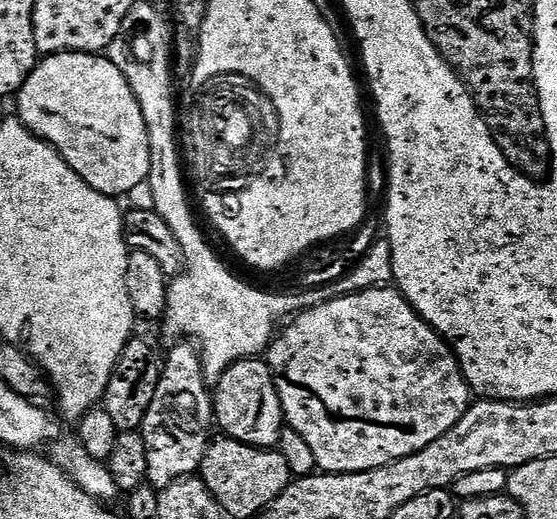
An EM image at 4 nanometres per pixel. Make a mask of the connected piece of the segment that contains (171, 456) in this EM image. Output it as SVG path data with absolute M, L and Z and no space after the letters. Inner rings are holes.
M178 341L162 363L162 376L156 385L156 397L140 428L144 445L148 445L146 483L155 489L172 485L178 479L193 476L201 468L202 458L215 426L214 400L202 372L202 356L195 344ZM175 346L175 347L174 347Z

